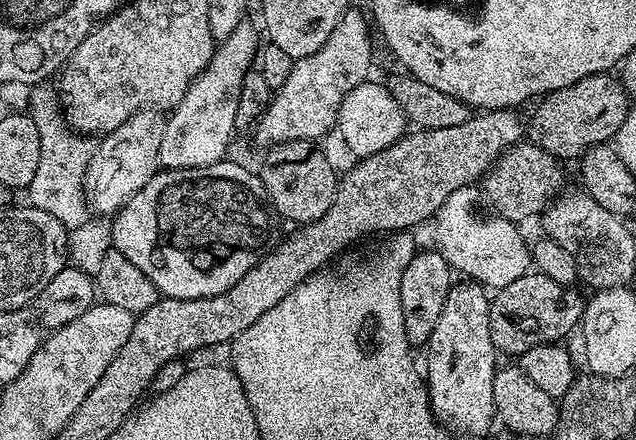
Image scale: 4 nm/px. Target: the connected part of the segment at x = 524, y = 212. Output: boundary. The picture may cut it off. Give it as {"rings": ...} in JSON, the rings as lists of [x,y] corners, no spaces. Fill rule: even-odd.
{"rings":[[[524,140],[500,155],[491,170],[484,175],[482,190],[487,201],[489,198],[496,205],[493,206],[495,213],[501,218],[524,224],[527,218],[532,218],[535,214],[536,217],[543,215],[548,205],[561,193],[560,166],[561,163],[550,152]]]}

